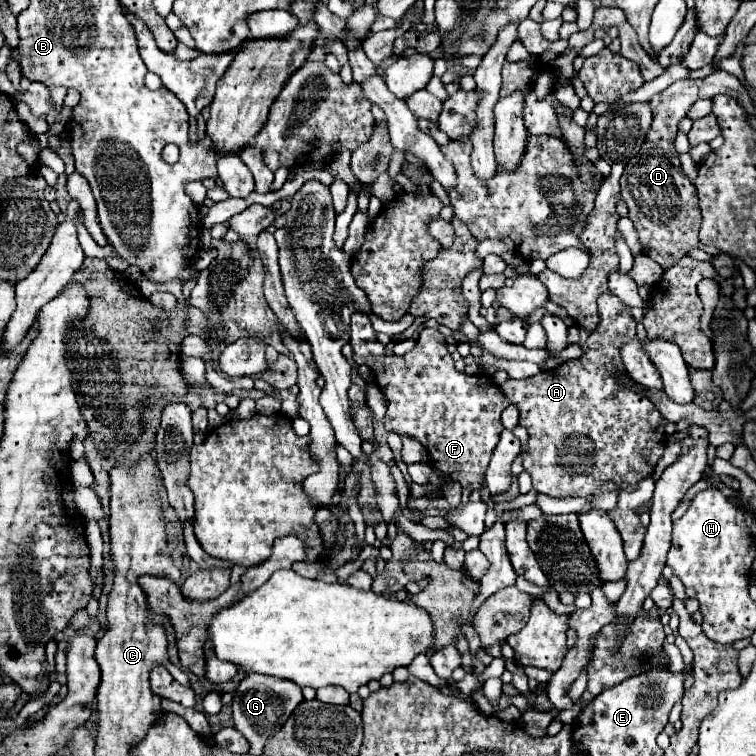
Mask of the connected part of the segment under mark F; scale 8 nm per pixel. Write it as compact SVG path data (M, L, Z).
M357 311L351 315L351 347L353 359L357 365L367 365L373 369L375 379L387 399L387 415L383 419L385 429L397 435L411 437L419 441L431 457L431 463L451 481L459 481L463 489L475 491L483 485L483 477L491 459L495 445L499 443L499 435L503 431L501 413L509 407L507 397L499 391L499 385L487 375L467 375L459 373L453 367L453 359L447 351L445 335L437 329L425 327L415 341L415 347L405 355L387 355L386 348L379 343L376 333L371 325L369 315Z

